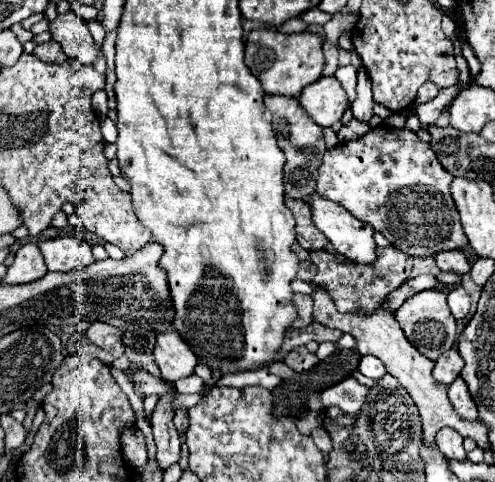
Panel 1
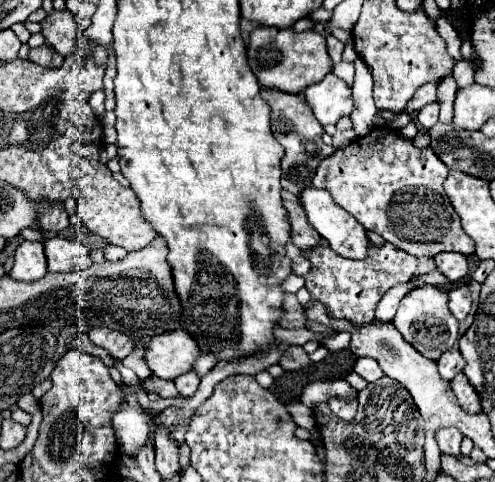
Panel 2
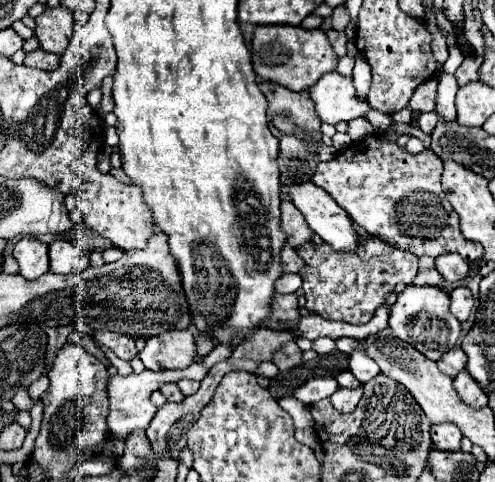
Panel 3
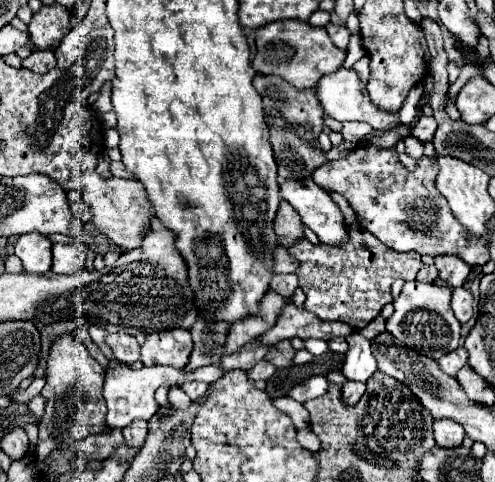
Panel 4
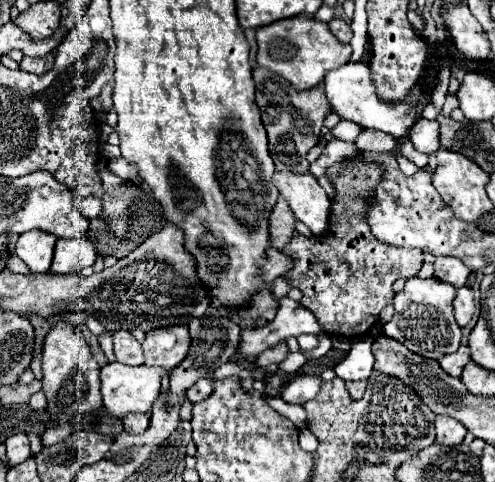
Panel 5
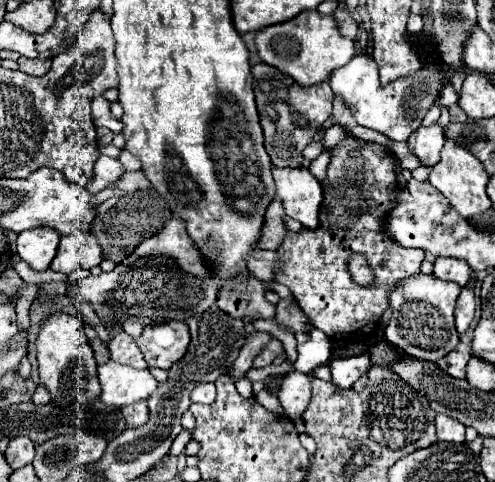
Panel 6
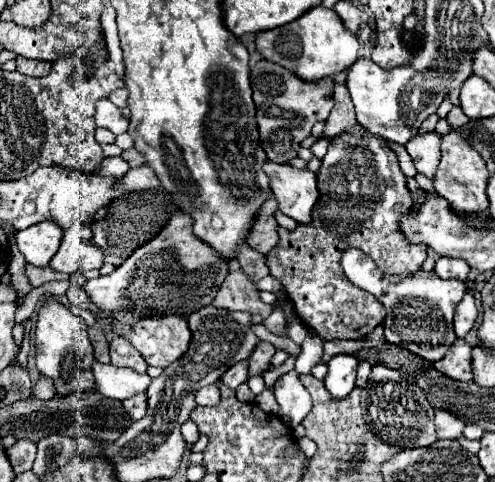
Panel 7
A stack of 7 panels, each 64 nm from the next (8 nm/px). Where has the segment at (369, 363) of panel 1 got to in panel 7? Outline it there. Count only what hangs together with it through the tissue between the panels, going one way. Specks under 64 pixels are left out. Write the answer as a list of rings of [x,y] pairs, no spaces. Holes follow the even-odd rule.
[[[336,354],[328,362],[328,374],[324,378],[324,384],[334,398],[344,398],[354,388],[356,368],[358,368],[358,358],[350,354]]]

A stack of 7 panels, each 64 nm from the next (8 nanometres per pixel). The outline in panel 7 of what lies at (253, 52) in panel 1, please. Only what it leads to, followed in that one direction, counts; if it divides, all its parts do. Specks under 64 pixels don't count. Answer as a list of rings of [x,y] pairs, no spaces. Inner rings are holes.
[[[322,6],[308,10],[290,24],[256,34],[256,48],[262,54],[262,58],[280,64],[282,68],[294,72],[306,82],[318,82],[320,78],[336,76],[338,72],[348,68],[348,64],[352,64],[358,58],[358,46],[358,38],[342,26],[338,14]]]

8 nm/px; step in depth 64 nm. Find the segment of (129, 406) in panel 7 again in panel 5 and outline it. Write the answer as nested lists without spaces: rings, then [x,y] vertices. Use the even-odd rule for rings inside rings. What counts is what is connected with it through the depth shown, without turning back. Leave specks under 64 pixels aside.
[[[126,416],[124,424],[124,432],[126,434],[144,434],[148,428],[150,416]]]

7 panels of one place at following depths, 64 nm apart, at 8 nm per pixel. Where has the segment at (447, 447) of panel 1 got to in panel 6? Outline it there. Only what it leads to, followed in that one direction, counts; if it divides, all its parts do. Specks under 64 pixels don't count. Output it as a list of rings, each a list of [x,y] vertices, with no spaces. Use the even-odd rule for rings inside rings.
[[[438,414],[436,416],[436,432],[438,432],[438,440],[440,442],[464,442],[464,432],[466,426],[450,416]]]

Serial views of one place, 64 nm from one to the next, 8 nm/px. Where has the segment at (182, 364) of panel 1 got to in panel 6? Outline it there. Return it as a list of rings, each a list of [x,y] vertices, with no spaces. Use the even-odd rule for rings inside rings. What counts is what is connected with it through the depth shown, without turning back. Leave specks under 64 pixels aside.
[[[180,322],[146,326],[136,342],[138,348],[144,352],[148,368],[168,370],[174,362],[184,356],[190,344],[188,326]]]

